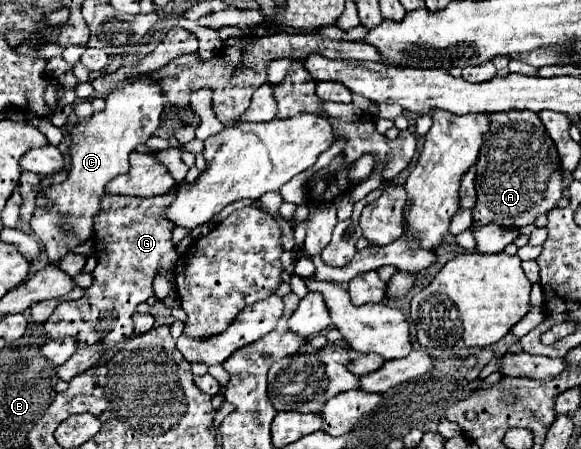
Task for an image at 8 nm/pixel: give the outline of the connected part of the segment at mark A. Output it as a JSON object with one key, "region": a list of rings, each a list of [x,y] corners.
{"region":[[[503,111],[491,113],[491,131],[485,135],[485,143],[477,161],[477,205],[473,209],[475,225],[503,225],[503,227],[523,227],[535,223],[535,219],[549,209],[557,207],[563,195],[563,171],[559,165],[559,153],[553,151],[553,141],[545,131],[539,115],[533,111]]]}

